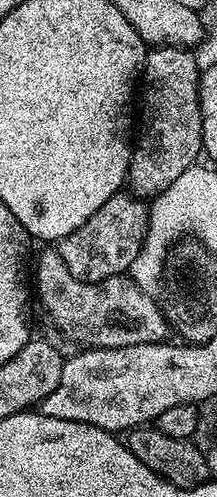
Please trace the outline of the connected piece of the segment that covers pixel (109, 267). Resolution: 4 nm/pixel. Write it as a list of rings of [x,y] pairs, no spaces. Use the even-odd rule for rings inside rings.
[[[124,189],[117,191],[94,217],[90,217],[90,221],[86,221],[86,225],[59,240],[58,250],[62,261],[66,261],[66,269],[87,283],[131,272],[134,257],[138,257],[148,236],[148,208],[149,204],[143,198]]]

